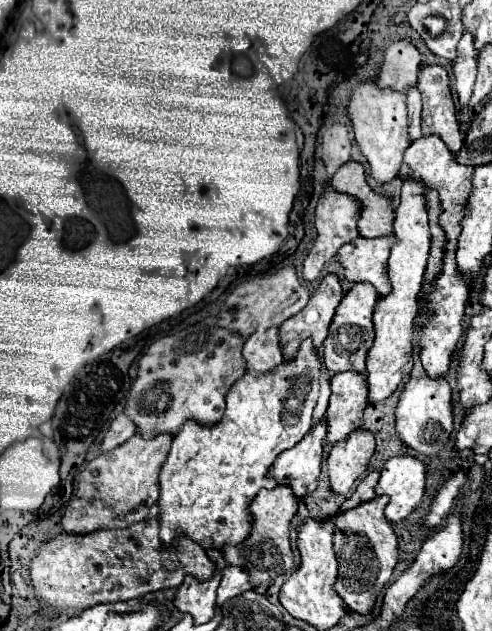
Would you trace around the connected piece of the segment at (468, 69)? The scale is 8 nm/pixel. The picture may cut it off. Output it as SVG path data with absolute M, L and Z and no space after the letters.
M464 30L460 42L458 42L458 56L454 60L454 80L456 80L456 92L462 106L468 106L472 96L472 86L476 80L476 56L474 52L474 36Z

